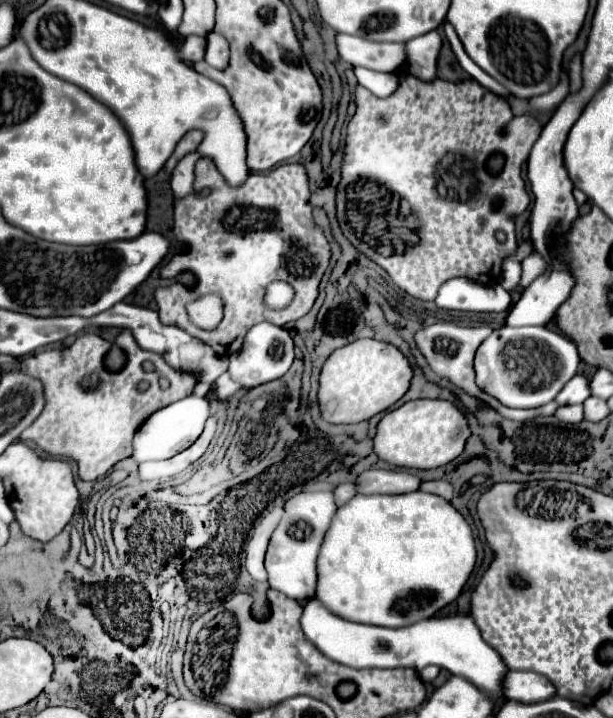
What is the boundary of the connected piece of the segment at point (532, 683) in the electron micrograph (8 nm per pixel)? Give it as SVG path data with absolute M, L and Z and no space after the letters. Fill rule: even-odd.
M509 672L503 682L503 694L519 702L543 702L557 694L555 686L541 674Z

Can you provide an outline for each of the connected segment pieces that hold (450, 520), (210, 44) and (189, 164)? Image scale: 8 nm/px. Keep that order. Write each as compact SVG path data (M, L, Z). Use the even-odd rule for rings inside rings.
M409 492L409 494L399 494L399 496L363 496L357 494L353 496L345 506L337 508L337 514L333 516L333 522L325 534L325 542L321 544L319 556L317 556L317 594L315 598L327 608L333 610L333 614L341 616L341 618L349 618L351 622L369 622L369 624L377 624L377 626L389 626L389 628L401 628L401 626L411 626L413 622L421 622L425 618L431 618L437 610L441 610L443 606L447 606L449 602L453 602L457 598L457 594L461 592L463 584L467 582L473 566L475 566L475 542L473 542L473 534L469 524L465 522L465 518L441 496L435 494L427 494L427 492Z
M211 32L207 36L207 50L205 50L205 60L209 66L217 70L225 70L229 64L229 44L223 36Z
M185 154L177 166L171 172L171 188L175 196L185 196L187 190L191 190L193 186L193 166L195 166L197 158L193 154Z

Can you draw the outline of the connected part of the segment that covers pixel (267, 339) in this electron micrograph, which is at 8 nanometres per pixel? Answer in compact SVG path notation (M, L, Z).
M259 322L257 326L253 326L247 332L243 348L231 356L229 374L243 388L253 388L253 386L281 378L289 370L293 358L295 358L293 356L293 340L291 340L289 332L271 322Z

